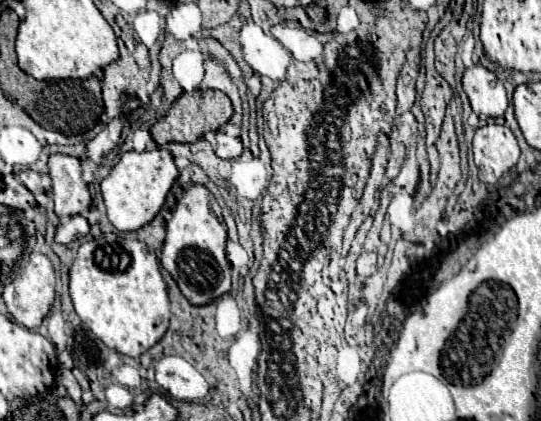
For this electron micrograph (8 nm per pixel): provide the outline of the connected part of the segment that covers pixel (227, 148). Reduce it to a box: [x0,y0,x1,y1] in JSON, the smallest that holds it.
[215,131,243,159]

